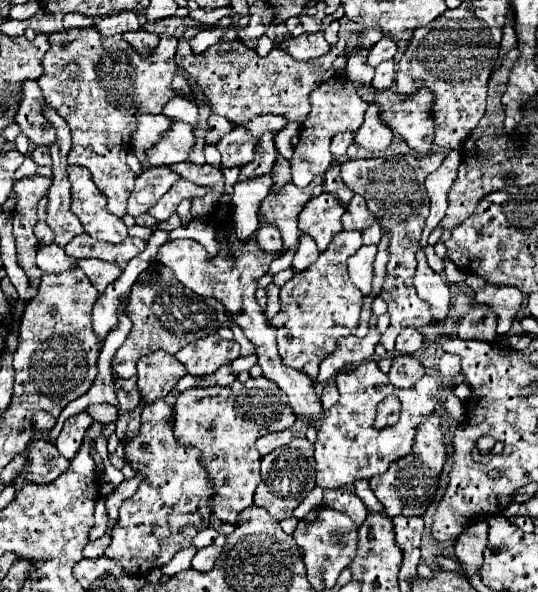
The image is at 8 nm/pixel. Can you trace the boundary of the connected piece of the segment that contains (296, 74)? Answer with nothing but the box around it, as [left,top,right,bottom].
[175,32,349,124]

